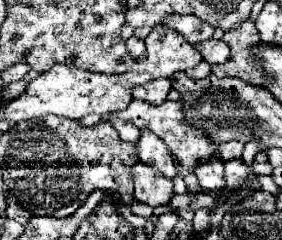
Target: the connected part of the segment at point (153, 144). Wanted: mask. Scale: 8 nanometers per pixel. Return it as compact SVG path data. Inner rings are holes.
M142 131L138 143L136 143L136 153L142 163L152 165L154 169L162 171L168 179L174 177L176 173L176 163L168 147L164 147L164 141L156 137L152 131Z

